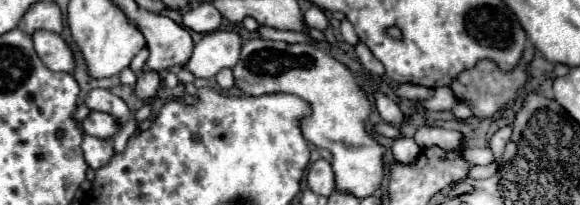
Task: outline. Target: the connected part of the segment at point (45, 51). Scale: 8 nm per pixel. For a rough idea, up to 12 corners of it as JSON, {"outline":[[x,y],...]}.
{"outline":[[38,30],[34,48],[52,72],[70,72],[74,58],[60,34]]}

